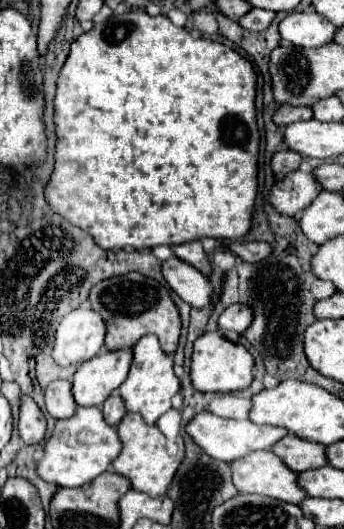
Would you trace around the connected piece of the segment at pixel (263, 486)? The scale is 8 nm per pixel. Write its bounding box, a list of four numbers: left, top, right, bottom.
[232,450,304,504]

